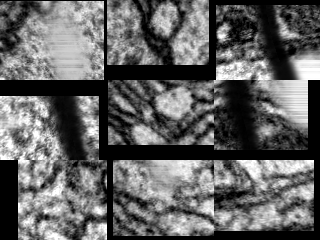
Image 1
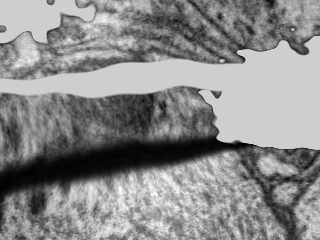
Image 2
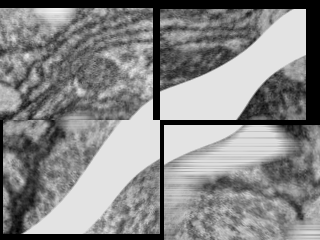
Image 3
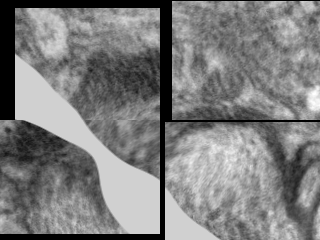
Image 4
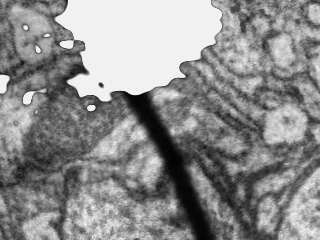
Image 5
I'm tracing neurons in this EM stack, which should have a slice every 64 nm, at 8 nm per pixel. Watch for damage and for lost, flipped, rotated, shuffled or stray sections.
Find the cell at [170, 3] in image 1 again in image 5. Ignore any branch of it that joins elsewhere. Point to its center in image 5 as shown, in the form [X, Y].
[267, 217]

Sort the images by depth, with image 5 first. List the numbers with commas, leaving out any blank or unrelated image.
5, 4, 3, 2, 1

